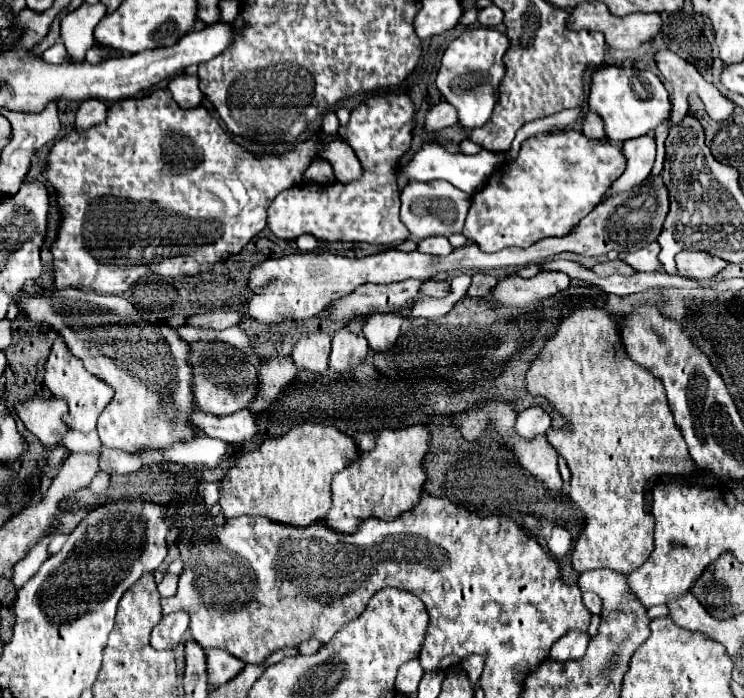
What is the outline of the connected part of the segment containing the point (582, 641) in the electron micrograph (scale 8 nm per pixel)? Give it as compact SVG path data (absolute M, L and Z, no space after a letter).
M568 631L556 645L552 645L550 657L558 661L570 661L570 659L580 659L586 653L588 647L588 633L586 631Z

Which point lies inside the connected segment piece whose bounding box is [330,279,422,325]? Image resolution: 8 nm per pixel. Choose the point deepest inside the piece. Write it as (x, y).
(369, 299)

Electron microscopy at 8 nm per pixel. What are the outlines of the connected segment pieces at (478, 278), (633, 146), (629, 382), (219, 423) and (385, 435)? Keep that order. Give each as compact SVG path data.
M476 273L472 275L472 285L468 289L468 295L470 297L488 297L490 291L496 287L498 279L496 277L490 277L490 275L484 275L484 273Z
M644 135L644 137L632 139L632 141L624 141L622 149L624 149L624 155L628 159L628 167L618 177L618 181L612 185L612 189L606 193L606 197L640 185L640 181L644 181L652 171L654 157L656 157L656 141L652 135Z
M580 309L580 311L574 311L574 313L568 313L558 331L554 333L554 337L550 337L544 345L544 349L538 353L538 357L532 361L528 373L526 373L526 385L528 385L528 393L530 395L542 395L544 399L548 399L554 409L558 413L562 413L562 417L570 423L569 429L566 428L550 428L550 429L562 429L562 433L550 433L550 429L547 431L546 436L548 441L552 443L552 447L558 451L558 455L562 455L570 467L570 473L572 473L572 481L570 481L570 499L580 505L582 513L585 516L585 525L580 539L576 541L576 547L574 547L574 553L572 553L572 567L582 573L582 571L592 571L592 569L612 569L612 571L620 571L624 575L632 573L634 569L638 569L642 563L646 563L646 559L650 557L652 549L654 549L654 517L650 513L644 511L644 496L645 487L648 483L648 479L656 473L656 475L662 475L662 473L694 473L696 471L696 465L692 463L690 459L690 453L688 453L688 447L684 443L684 437L678 429L678 425L674 423L674 417L670 413L670 407L668 407L668 401L666 401L666 393L664 393L664 385L654 379L644 367L636 365L624 351L624 345L620 341L620 335L614 327L614 319L608 311L604 309Z
M240 409L238 413L226 417L216 417L204 411L196 411L192 413L192 417L188 417L188 425L200 429L206 437L214 437L226 443L248 441L258 431L256 419L248 409Z
M416 423L402 429L380 429L374 433L376 445L368 453L360 453L356 461L344 467L332 479L332 507L322 523L338 533L354 533L360 521L378 517L394 521L412 511L422 497L422 487L428 479L424 457L430 449L430 431L426 423Z

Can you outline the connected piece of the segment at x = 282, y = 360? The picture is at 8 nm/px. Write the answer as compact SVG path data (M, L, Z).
M272 357L262 361L262 367L258 371L260 381L260 393L254 401L256 411L264 411L278 395L280 391L296 377L296 367L290 357Z

